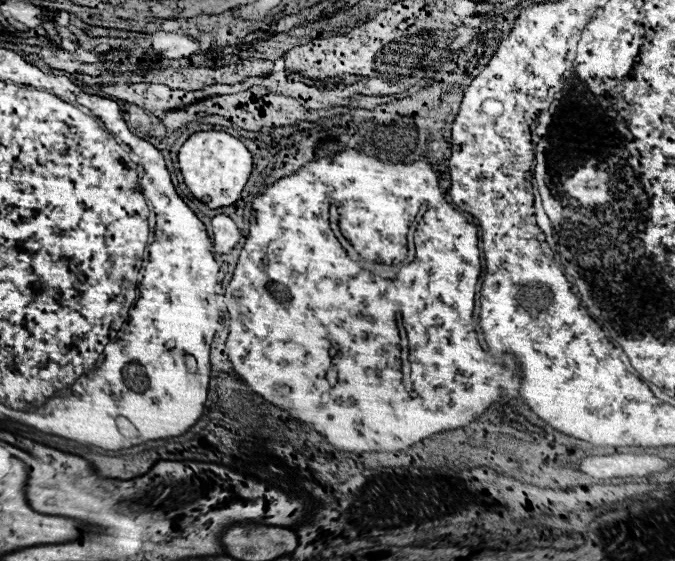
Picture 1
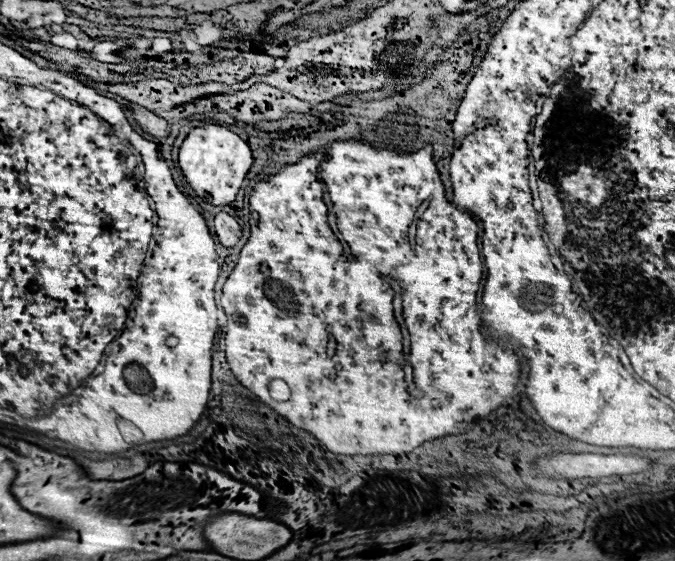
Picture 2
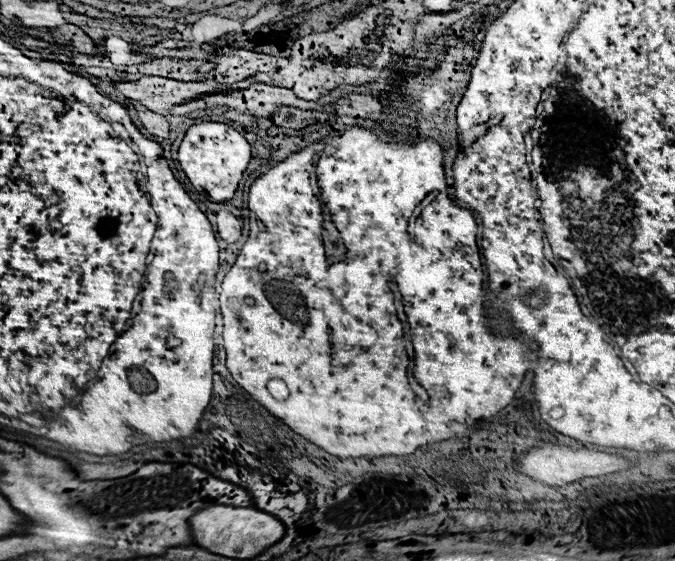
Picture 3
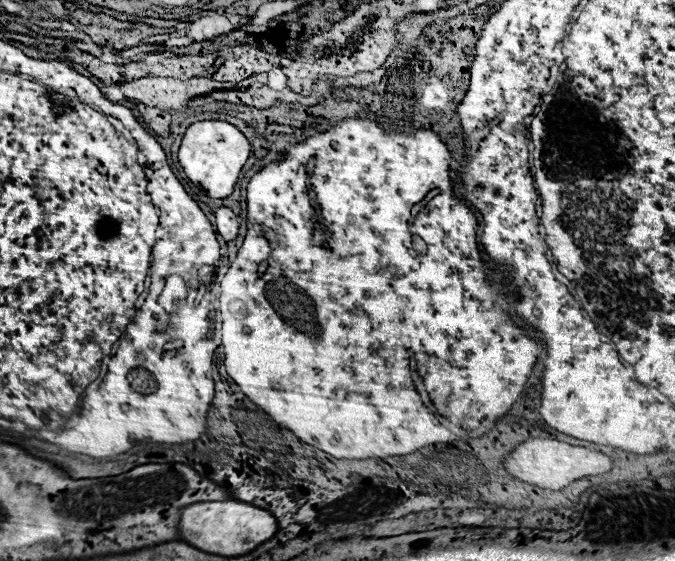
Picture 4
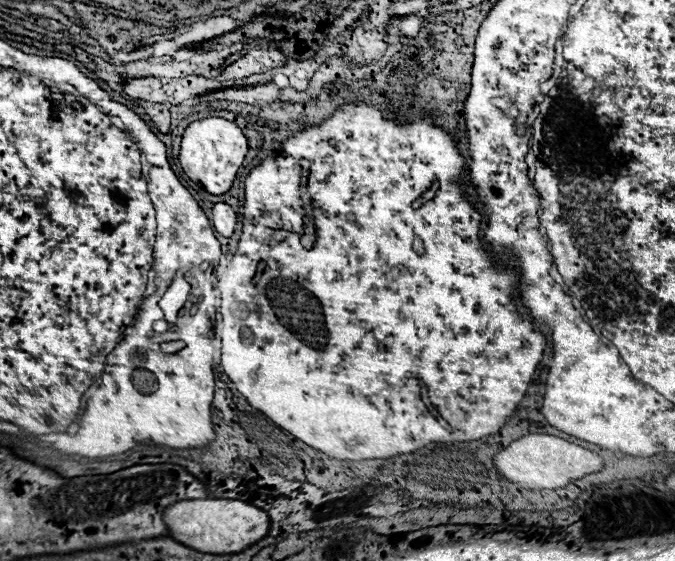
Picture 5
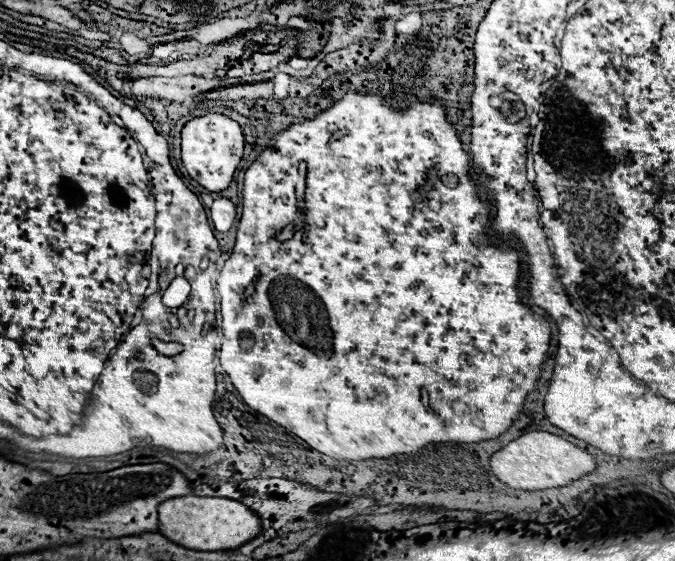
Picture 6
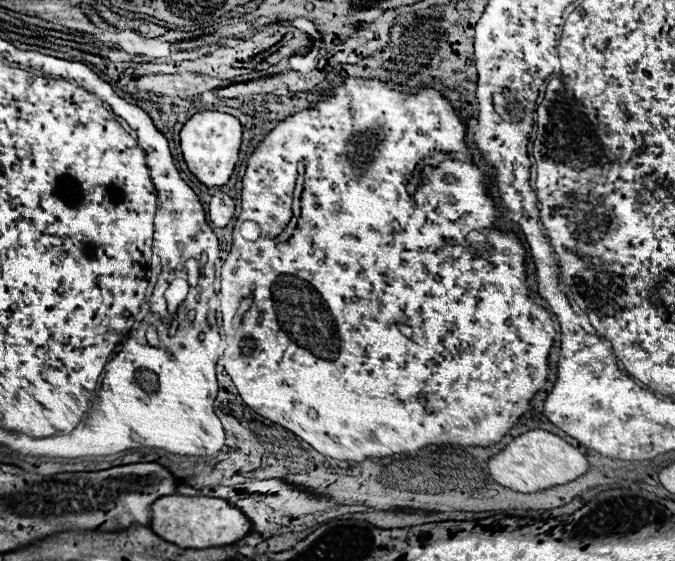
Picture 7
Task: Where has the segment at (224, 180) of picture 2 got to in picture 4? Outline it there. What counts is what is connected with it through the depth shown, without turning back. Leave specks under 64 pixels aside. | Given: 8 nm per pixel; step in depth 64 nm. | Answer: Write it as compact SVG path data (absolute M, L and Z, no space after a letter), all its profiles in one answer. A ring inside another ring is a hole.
M202 120L188 126L178 152L178 160L186 176L194 184L200 184L210 198L226 198L232 194L238 174L248 160L248 154L250 154L250 144L236 126L224 120Z

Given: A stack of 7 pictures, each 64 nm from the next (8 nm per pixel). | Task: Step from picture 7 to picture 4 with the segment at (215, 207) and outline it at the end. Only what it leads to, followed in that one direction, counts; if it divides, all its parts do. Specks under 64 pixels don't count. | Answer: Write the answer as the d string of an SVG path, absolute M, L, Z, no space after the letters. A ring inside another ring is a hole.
M226 206L216 208L214 214L216 214L216 230L218 230L218 234L224 240L234 240L238 236L238 226L240 226L238 216Z

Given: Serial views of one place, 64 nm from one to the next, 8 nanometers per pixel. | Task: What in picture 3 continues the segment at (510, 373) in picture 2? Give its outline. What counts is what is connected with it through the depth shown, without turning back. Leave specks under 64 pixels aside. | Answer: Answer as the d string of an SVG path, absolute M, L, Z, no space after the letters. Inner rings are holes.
M350 126L340 136L326 136L318 142L312 142L310 146L294 152L286 160L278 162L274 168L270 168L266 174L258 176L248 192L248 208L250 208L250 236L240 250L234 266L226 274L222 282L222 294L218 300L212 300L212 306L217 311L215 317L215 330L213 334L214 358L212 370L218 354L222 354L224 362L224 348L226 348L226 368L230 370L232 378L258 402L262 404L272 416L282 420L286 426L290 426L296 434L304 436L308 442L320 446L332 456L338 458L364 458L364 456L388 456L388 454L412 454L424 444L440 442L454 438L456 432L448 428L448 422L464 422L466 426L478 426L480 422L496 416L502 408L506 408L518 388L522 386L522 380L526 372L532 366L532 352L530 344L522 338L516 338L514 334L492 334L490 322L486 316L486 290L482 288L484 272L480 264L480 252L476 244L476 232L478 224L470 210L456 206L448 198L448 186L444 178L444 150L442 146L432 138L422 138L416 144L406 142L382 142L372 130L362 126ZM438 190L438 196L422 210L422 214L416 220L416 238L408 234L408 220L412 218L414 208L432 192ZM322 206L324 212L330 214L330 222L338 230L338 248L340 250L326 250L322 242ZM270 380L284 380L290 396L286 400L276 400L270 396L266 384ZM418 381L428 393L428 404L422 400L416 400L416 394L412 392L413 382Z

